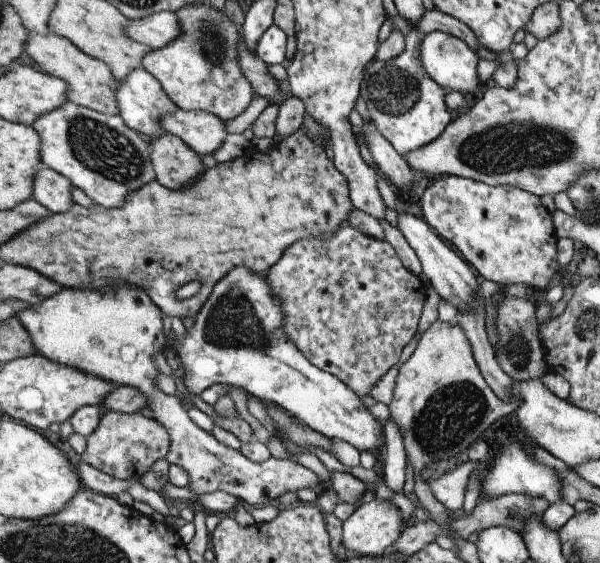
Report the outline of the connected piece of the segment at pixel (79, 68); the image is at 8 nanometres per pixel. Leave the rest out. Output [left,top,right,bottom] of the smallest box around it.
[24,31,120,116]

